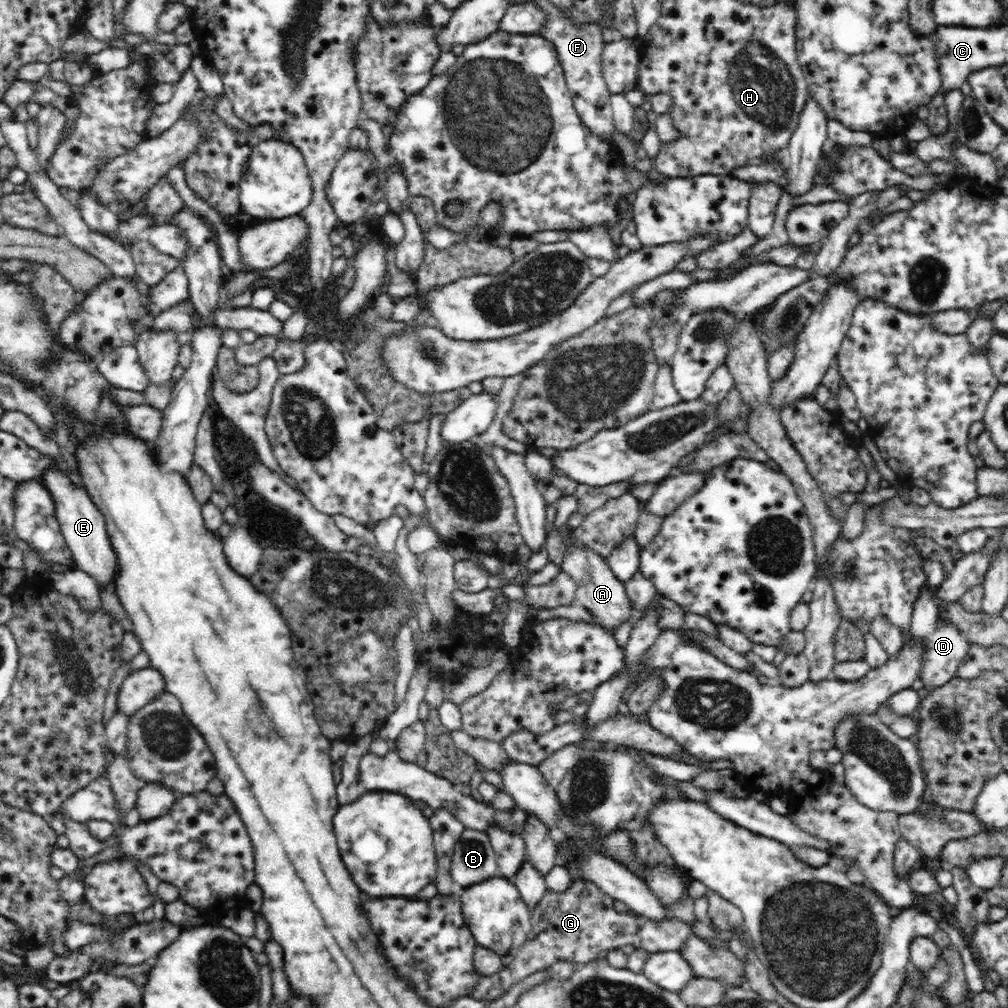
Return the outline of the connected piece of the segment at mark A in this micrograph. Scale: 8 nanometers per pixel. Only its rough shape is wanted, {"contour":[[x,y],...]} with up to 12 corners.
{"contour":[[572,547],[575,599],[613,634],[633,610],[606,557]]}

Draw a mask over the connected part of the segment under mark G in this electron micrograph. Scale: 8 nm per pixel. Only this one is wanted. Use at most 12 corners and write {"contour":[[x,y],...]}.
{"contour":[[594,881],[548,890],[514,960],[480,975],[496,1000],[553,964],[624,945],[679,950],[692,925],[618,912]]}

